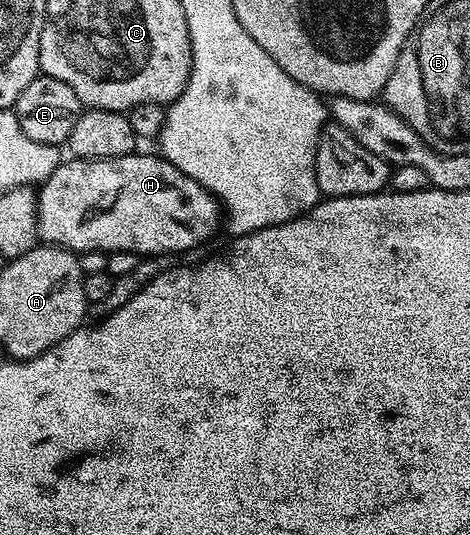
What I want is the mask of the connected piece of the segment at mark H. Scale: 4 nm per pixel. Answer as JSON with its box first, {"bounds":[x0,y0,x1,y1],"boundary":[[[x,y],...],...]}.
{"bounds":[38,153,222,257],"boundary":[[[133,153],[117,159],[78,159],[61,162],[54,173],[39,188],[38,225],[40,238],[45,244],[67,247],[73,253],[82,251],[133,251],[141,257],[176,255],[179,251],[192,251],[204,243],[222,223],[220,200],[211,195],[198,181],[186,177],[159,154]]]}

